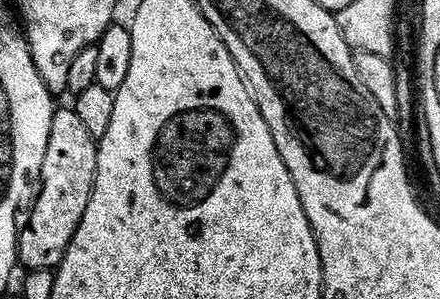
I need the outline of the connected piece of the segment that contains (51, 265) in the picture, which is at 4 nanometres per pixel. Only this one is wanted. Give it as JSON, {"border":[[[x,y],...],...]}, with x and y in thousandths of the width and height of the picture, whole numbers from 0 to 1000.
{"border":[[[132,355],[116,391],[116,431],[107,445],[107,498],[93,512],[93,579],[89,609],[93,632],[75,689],[66,699],[66,759],[50,756],[39,783],[39,880],[57,906],[89,900],[125,900],[139,880],[143,846],[189,726],[189,699],[198,699],[198,672],[211,642],[211,609],[220,575],[223,468],[198,445],[198,431],[180,408],[180,391],[166,375],[164,355]]]}

